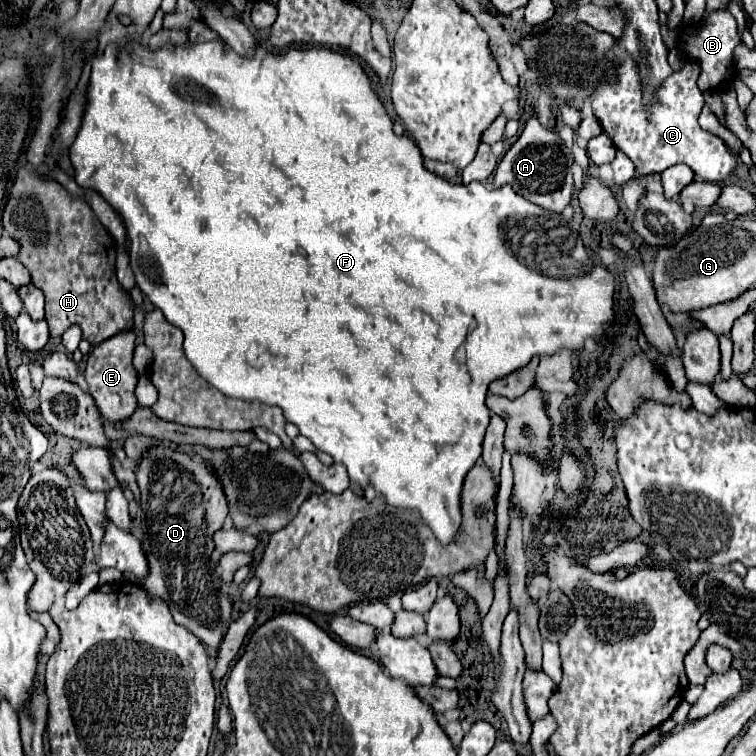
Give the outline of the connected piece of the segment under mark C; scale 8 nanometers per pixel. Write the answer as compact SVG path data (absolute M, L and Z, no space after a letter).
M615 45L609 51L609 59L619 65L617 81L603 83L593 95L591 103L603 131L611 137L615 147L635 163L637 171L649 175L661 173L671 165L685 163L693 169L695 175L705 181L715 181L719 185L721 181L727 181L737 169L737 155L733 155L717 135L703 131L697 123L697 115L705 105L703 93L697 87L697 79L701 73L699 65L695 61L687 61L681 71L675 71L663 83L663 87L659 89L659 101L653 103L653 107L645 107L641 101L635 61L625 49L621 49L621 45Z

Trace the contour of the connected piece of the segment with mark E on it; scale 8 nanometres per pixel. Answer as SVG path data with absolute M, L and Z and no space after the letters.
M121 331L121 333L113 335L111 339L95 345L87 359L85 379L89 383L89 393L93 395L103 419L107 419L111 423L127 419L137 409L137 399L133 395L135 385L137 385L137 373L131 363L133 349L135 349L135 333Z

